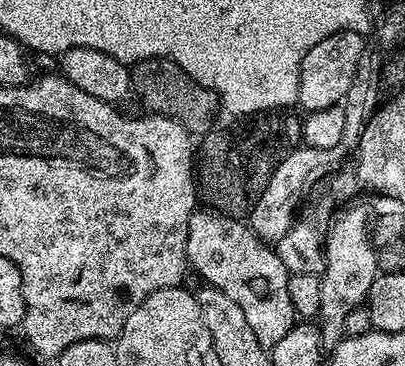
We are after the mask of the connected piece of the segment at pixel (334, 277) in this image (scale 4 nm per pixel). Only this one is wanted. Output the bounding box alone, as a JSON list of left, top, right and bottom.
[315,208,379,348]

